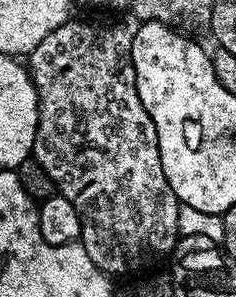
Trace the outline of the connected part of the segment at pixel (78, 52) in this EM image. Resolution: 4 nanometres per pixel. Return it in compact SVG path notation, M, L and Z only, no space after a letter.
M70 19L62 27L50 31L32 53L27 54L26 68L32 75L32 82L36 84L38 95L38 123L36 124L36 138L32 148L32 157L44 169L44 173L56 184L59 196L70 199L74 203L74 211L80 216L79 244L86 247L86 255L94 259L94 263L103 273L128 273L131 269L140 269L147 261L156 261L159 257L167 258L176 248L178 234L178 211L180 202L177 201L166 175L162 171L162 159L158 151L158 135L146 107L142 107L142 99L138 95L136 86L136 72L132 62L132 33L124 30L120 25L91 25L88 21Z

